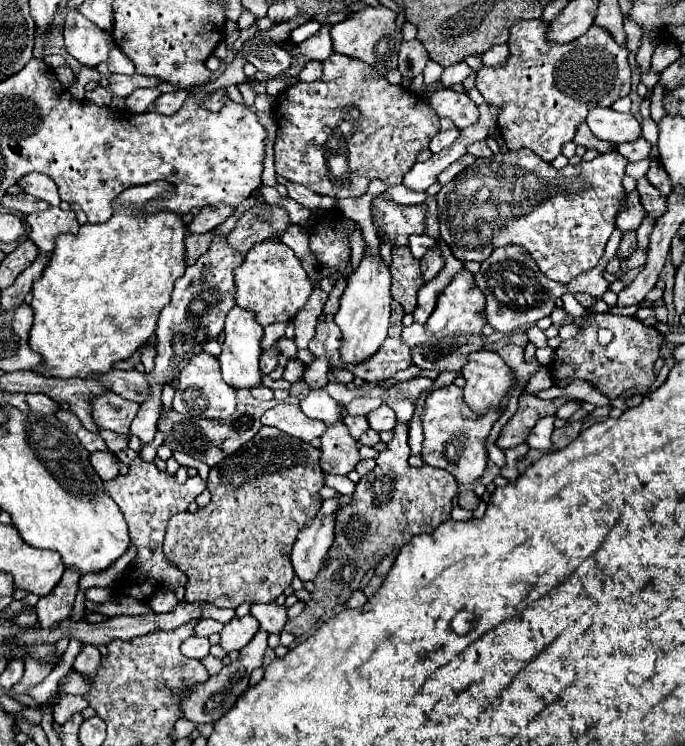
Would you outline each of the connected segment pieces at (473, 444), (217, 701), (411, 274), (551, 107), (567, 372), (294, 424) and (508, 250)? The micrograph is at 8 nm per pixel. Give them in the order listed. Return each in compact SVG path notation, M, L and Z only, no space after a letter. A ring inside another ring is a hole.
M447 385L443 389L433 391L427 397L427 407L423 411L423 429L425 429L425 441L421 451L423 463L449 471L457 479L457 483L465 485L475 483L487 467L485 441L493 423L501 417L501 413L503 411L499 405L491 407L491 411L485 411L483 415L475 415L463 399L463 389L459 389L457 385Z
M257 631L255 639L251 639L251 643L247 643L247 647L241 649L241 655L237 661L225 665L217 675L211 675L205 683L197 683L195 687L187 689L181 695L181 717L189 719L193 723L215 723L225 711L229 711L237 697L249 687L249 675L253 669L263 665L263 653L267 649L267 631Z
M407 245L393 247L393 259L389 267L393 273L393 287L391 287L393 299L401 303L405 313L413 313L417 307L417 291L425 283L421 277L419 259L411 255Z
M541 19L535 21L517 21L511 29L509 39L509 57L507 63L499 69L483 67L477 73L475 87L485 97L487 103L499 109L499 129L501 137L509 151L517 151L521 147L531 149L543 161L551 163L557 155L561 155L561 147L567 141L573 141L575 129L585 121L589 109L593 107L611 107L617 99L629 95L631 89L631 69L627 63L627 49L619 47L607 31L593 25L583 37L567 43L567 45L551 45L545 39L547 23Z
M595 313L587 325L579 327L579 333L575 337L561 341L561 345L555 349L551 371L559 381L559 387L567 387L569 383L573 383L573 379L583 379L609 399L617 399L633 387L639 393L647 393L649 385L655 381L653 363L659 357L661 343L663 335L655 327L647 327L635 317ZM599 327L607 327L615 335L615 339L605 347L597 343Z
M279 403L273 409L269 409L263 417L261 417L263 425L269 427L277 427L283 433L303 439L307 443L311 443L313 439L321 437L323 431L327 429L327 425L319 419L309 419L303 411L299 411L299 405L293 403Z
M615 229L611 233L611 239L609 239L607 249L605 249L605 257L603 257L603 261L599 261L597 269L579 274L568 284L557 283L557 281L551 281L549 277L545 277L539 271L537 263L531 259L531 255L523 247L519 247L519 245L497 247L489 255L489 259L485 259L481 263L481 271L475 275L477 287L487 297L485 313L487 313L489 325L493 329L509 335L511 331L515 331L517 327L523 327L525 323L537 323L539 319L549 317L551 311L555 309L555 299L565 293L591 293L591 296L595 298L601 297L609 289L609 283L605 281L601 273L605 269L605 263L617 253L619 243L621 243L621 235L623 233L619 229Z

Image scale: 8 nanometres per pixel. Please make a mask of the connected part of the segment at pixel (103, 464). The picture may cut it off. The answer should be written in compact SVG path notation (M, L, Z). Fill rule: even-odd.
M95 451L91 453L91 465L95 469L95 473L103 479L115 479L119 475L119 467L115 463L115 455L111 451Z

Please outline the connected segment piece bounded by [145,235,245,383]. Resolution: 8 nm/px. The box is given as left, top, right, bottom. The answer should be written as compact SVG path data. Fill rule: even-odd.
M215 235L211 241L211 247L207 249L207 255L201 255L197 263L189 265L185 275L175 281L175 289L171 295L171 303L161 311L159 323L157 323L157 357L155 357L155 371L153 375L145 375L147 381L157 381L165 383L167 379L177 379L181 369L189 363L189 359L195 355L195 351L203 351L203 345L211 339L217 339L223 331L223 323L227 313L235 307L235 279L233 271L245 261L245 255L235 251L233 247L227 247L227 235Z

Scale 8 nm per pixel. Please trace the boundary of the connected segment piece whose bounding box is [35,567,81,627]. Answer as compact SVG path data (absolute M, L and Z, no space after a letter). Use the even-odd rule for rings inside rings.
M67 567L61 583L51 591L51 595L45 595L37 603L37 617L41 627L55 627L59 621L67 619L73 611L73 601L79 589L79 571L73 567Z

